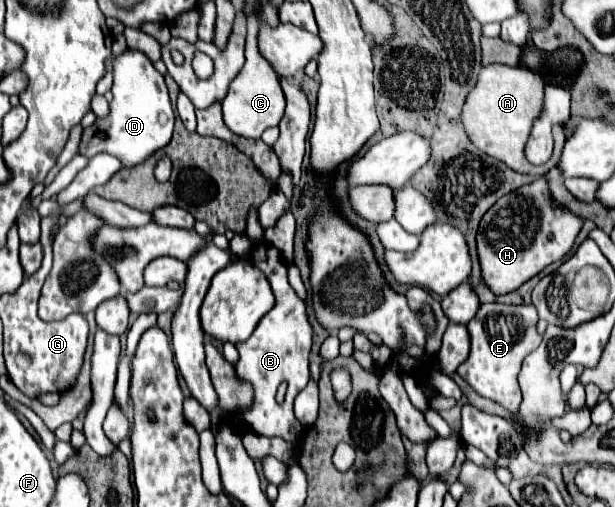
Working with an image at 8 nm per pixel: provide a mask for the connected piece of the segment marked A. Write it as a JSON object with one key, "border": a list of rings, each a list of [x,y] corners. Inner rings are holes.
{"border":[[[501,63],[487,65],[479,73],[479,81],[475,89],[469,93],[463,107],[465,131],[481,151],[491,153],[491,157],[497,157],[511,169],[529,175],[545,175],[549,169],[559,165],[567,137],[563,133],[563,125],[553,125],[553,139],[555,139],[553,157],[545,165],[531,165],[527,161],[525,145],[535,125],[535,119],[539,119],[539,115],[543,113],[543,97],[545,97],[545,81],[539,73],[525,67],[509,67]]]}

